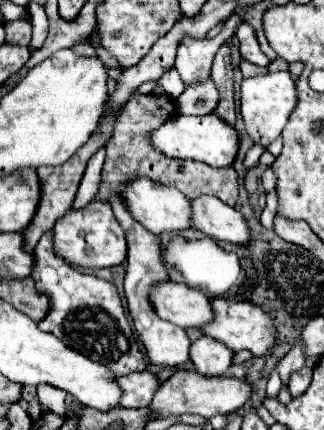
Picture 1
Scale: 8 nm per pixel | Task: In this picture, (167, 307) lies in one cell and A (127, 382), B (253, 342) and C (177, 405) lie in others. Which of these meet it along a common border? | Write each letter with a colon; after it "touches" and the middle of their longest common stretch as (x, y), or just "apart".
A: apart
B: touches (211, 320)
C: apart

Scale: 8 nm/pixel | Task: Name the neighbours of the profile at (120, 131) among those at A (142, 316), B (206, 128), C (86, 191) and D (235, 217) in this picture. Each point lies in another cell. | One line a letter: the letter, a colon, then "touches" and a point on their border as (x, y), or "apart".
A: touches (111, 194)
B: touches (180, 157)
C: touches (101, 172)
D: touches (216, 198)

